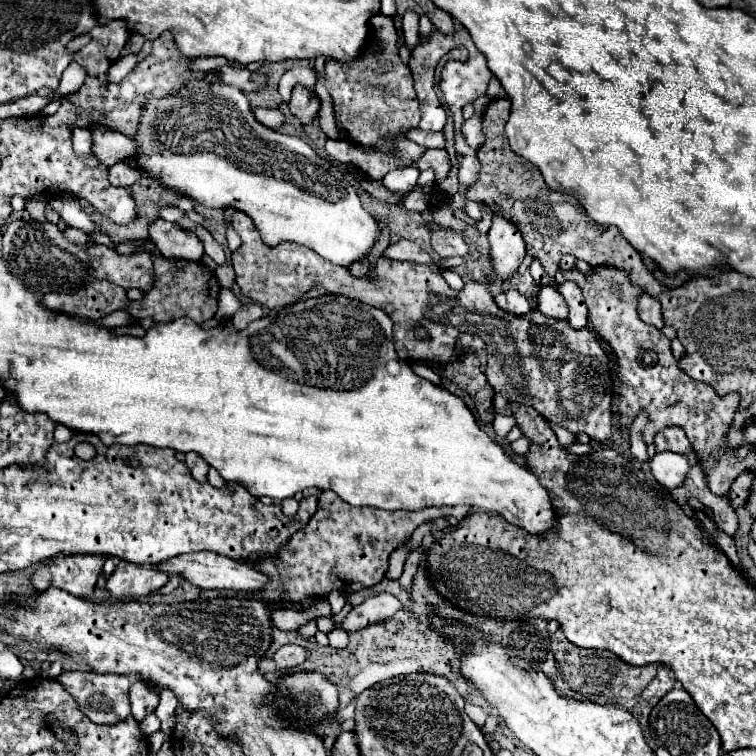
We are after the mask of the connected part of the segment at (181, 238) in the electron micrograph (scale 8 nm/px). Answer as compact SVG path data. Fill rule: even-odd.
M156 220L150 226L150 240L158 246L164 258L202 262L204 244L200 242L200 238L174 222Z

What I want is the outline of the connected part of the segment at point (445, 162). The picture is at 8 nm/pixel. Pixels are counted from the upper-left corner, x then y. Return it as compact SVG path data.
M428 148L418 160L412 162L412 166L420 168L420 170L422 170L422 166L430 166L436 172L436 180L442 180L450 170L448 152L444 148Z

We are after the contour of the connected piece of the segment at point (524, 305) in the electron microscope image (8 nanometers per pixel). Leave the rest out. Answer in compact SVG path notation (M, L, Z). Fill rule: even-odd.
M510 288L502 294L498 294L494 300L500 308L504 308L506 312L512 312L512 314L526 314L530 310L528 298L524 294L520 294L516 288Z

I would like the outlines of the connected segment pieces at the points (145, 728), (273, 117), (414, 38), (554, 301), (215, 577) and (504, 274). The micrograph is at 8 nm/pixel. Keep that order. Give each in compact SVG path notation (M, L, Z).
M148 712L148 716L144 716L144 720L140 722L140 730L144 734L152 734L152 732L160 730L160 718L154 712Z
M256 108L256 110L252 110L252 112L254 112L254 116L256 116L264 126L268 126L268 128L272 128L272 130L276 130L276 128L284 122L284 116L282 116L280 110Z
M406 10L402 28L404 28L404 38L406 38L406 44L408 44L410 50L418 42L418 20L420 20L420 14L416 10Z
M552 286L540 288L538 310L550 318L568 318L568 306L564 304L562 294Z
M200 552L200 554L182 554L172 560L166 560L158 566L160 570L168 574L182 574L188 582L196 584L198 588L206 590L240 590L240 592L260 592L268 586L268 576L256 568L252 568L248 562L242 560L232 560L214 552Z
M494 212L488 240L494 272L502 280L512 278L512 274L518 270L518 266L526 256L526 244L522 232L516 226L512 226L512 220L502 216L502 212Z

